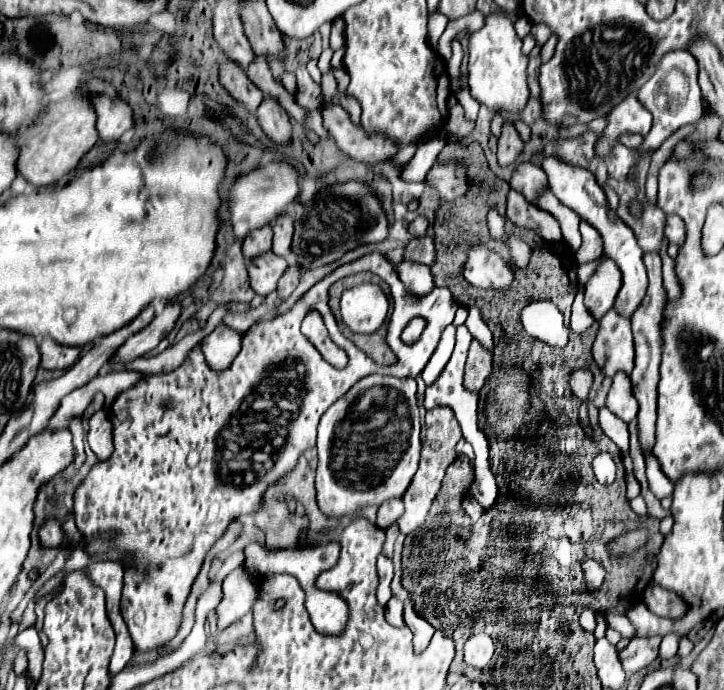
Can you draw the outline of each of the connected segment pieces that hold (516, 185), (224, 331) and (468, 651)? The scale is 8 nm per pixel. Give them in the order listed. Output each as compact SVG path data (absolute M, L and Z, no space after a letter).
M531 162L519 164L509 178L509 186L513 190L521 192L527 200L531 200L545 184L547 184L547 178L545 178L543 168L537 164L531 164Z
M223 322L201 340L206 362L213 372L223 372L231 366L233 358L241 350L241 334L227 328Z
M477 632L466 641L464 646L465 662L475 668L485 668L493 660L495 644L489 640L491 636L485 632Z

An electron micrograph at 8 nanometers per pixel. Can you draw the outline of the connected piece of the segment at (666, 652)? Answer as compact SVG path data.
M675 632L667 634L661 642L661 648L659 648L659 658L667 660L667 658L673 658L677 654L677 646L679 646L679 636Z

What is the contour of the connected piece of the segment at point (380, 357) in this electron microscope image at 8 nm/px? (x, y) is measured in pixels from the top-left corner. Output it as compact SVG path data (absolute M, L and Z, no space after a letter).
M387 324L377 330L375 334L353 334L349 332L347 336L355 342L357 348L361 348L365 354L369 354L377 364L395 364L397 356L391 352L391 348L385 342L385 334L387 334Z

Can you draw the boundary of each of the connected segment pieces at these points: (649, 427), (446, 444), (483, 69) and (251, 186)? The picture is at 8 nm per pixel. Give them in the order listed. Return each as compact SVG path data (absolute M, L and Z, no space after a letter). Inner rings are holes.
M645 252L643 262L647 268L647 294L643 302L637 306L637 310L631 316L631 330L633 330L633 342L635 342L635 368L631 372L631 384L633 394L639 402L639 414L637 414L637 428L639 428L639 444L641 452L651 452L655 446L655 422L657 422L657 384L659 384L659 362L661 362L661 320L667 292L663 288L661 280L661 258L657 252Z
M439 406L437 410L427 412L425 416L425 424L427 424L427 434L425 434L425 442L423 442L423 450L421 450L421 462L419 462L419 470L415 472L407 492L403 494L403 504L405 504L405 512L403 516L397 520L397 526L401 530L401 534L411 534L417 528L421 528L425 524L425 516L431 508L433 498L437 496L439 488L441 488L441 480L445 476L445 470L449 468L449 464L455 460L455 444L461 438L461 428L459 422L453 414L453 410L449 410L447 406Z
M503 14L485 16L485 26L469 38L469 72L467 84L471 96L485 104L489 110L499 112L521 112L529 98L527 88L527 56L521 52L521 40L513 30L513 20Z
M269 162L263 168L239 176L229 190L229 204L227 204L229 222L235 238L241 240L251 230L257 230L265 224L273 224L275 218L285 212L287 204L291 204L297 198L299 194L297 178L299 178L297 170L287 162Z

